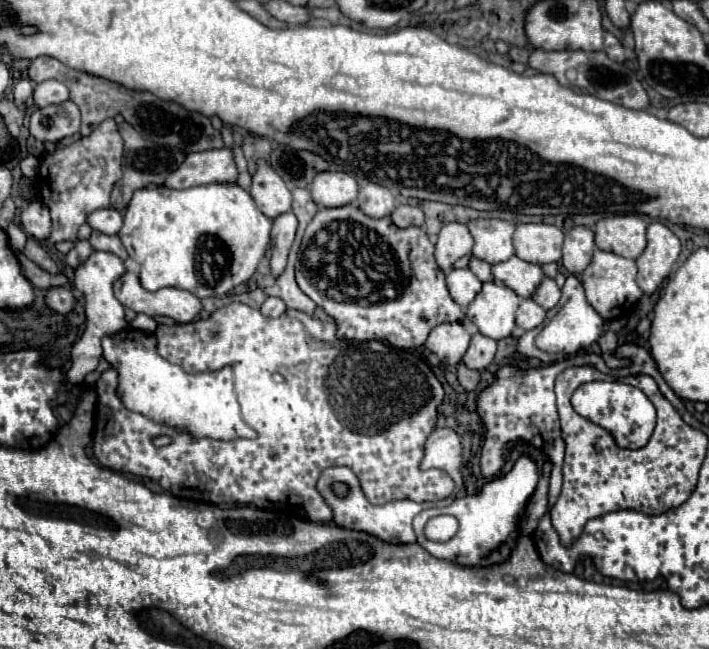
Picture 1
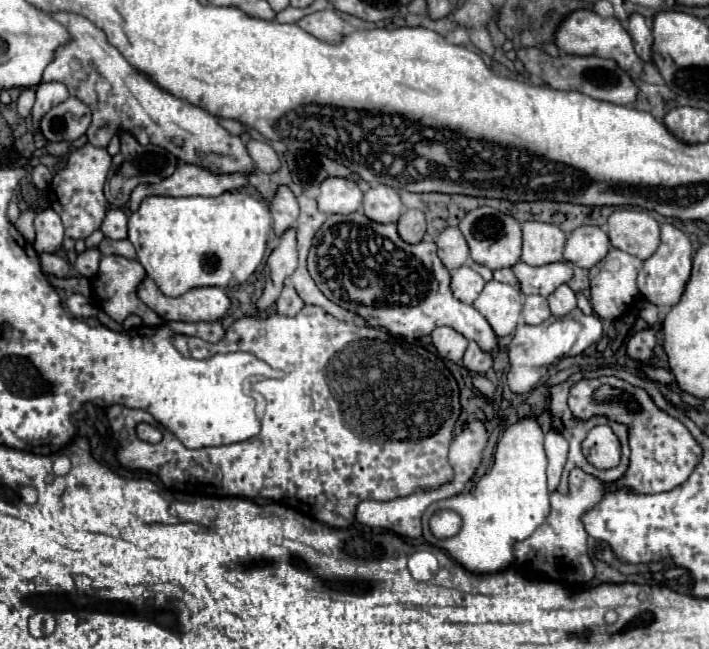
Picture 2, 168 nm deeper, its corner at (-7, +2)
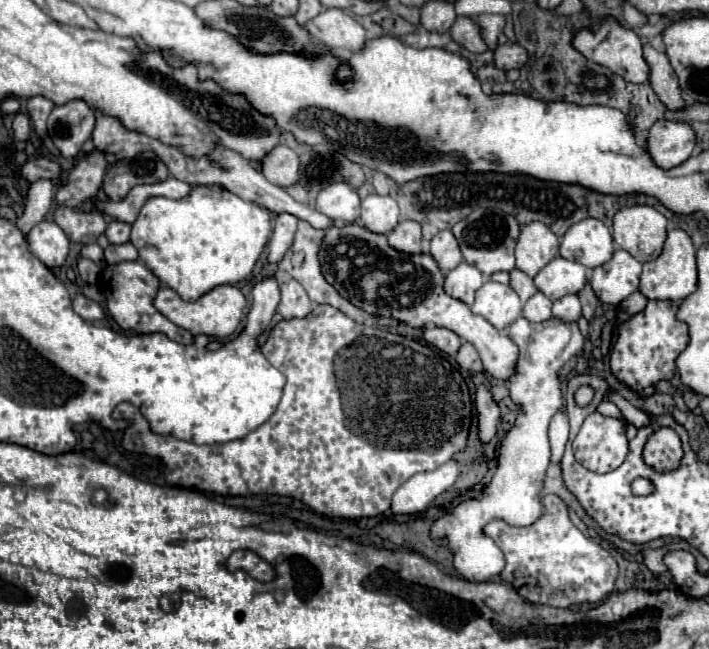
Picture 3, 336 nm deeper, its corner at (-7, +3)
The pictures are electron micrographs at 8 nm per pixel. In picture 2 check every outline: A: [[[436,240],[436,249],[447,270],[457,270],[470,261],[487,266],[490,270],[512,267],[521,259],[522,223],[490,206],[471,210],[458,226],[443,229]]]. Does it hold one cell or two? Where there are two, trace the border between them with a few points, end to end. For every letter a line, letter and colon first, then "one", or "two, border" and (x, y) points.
A: two, border (458, 226), (468, 246), (470, 260)

